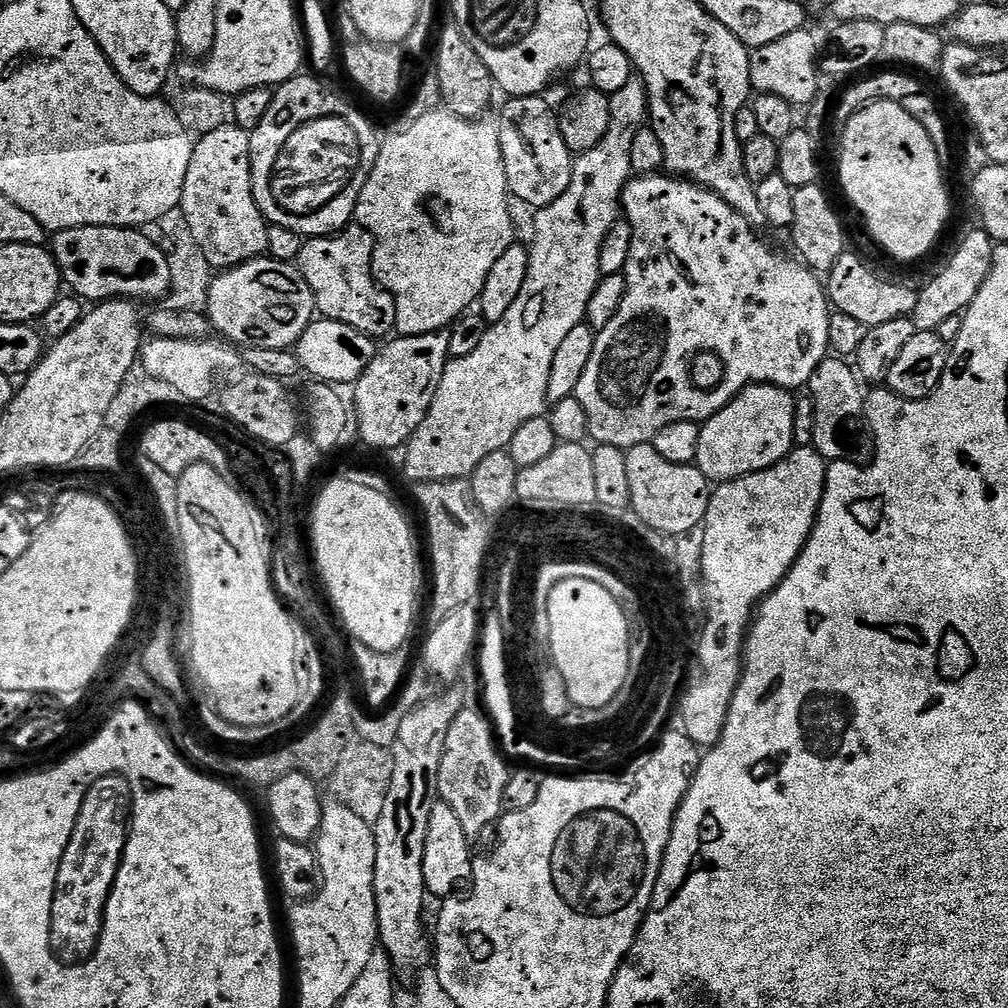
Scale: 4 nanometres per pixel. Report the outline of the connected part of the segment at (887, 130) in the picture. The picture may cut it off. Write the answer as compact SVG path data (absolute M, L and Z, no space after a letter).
M878 100L856 112L843 125L844 137L840 140L840 184L848 200L860 211L868 223L872 236L896 260L920 260L936 244L936 239L948 224L952 204L948 201L948 188L944 185L945 169L930 142L930 134L922 130L910 114L906 114L903 103L895 100Z

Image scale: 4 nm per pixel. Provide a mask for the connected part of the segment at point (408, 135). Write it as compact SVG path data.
M437 110L426 114L422 120L413 120L401 132L393 134L389 140L385 139L380 146L380 153L374 162L374 170L370 170L370 178L366 178L366 186L362 186L362 194L356 203L355 223L362 226L367 232L371 232L376 240L374 254L372 255L372 275L377 284L394 298L394 310L396 311L395 331L400 336L418 336L430 334L440 329L447 329L456 323L461 316L469 311L468 308L479 301L482 294L482 286L486 286L486 278L490 278L490 269L494 262L510 250L512 244L517 243L516 224L512 221L512 208L508 205L510 193L506 182L506 166L502 162L502 146L500 145L499 127L487 124L487 119L475 120L461 119L453 112Z

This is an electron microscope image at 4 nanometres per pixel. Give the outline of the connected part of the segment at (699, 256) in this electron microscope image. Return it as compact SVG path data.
M657 174L629 179L622 197L622 216L632 227L630 258L626 258L626 266L622 273L626 282L626 294L622 298L622 306L618 306L618 314L614 314L614 318L610 318L610 322L606 322L606 326L596 332L594 354L590 354L590 362L586 362L582 382L578 382L576 387L578 402L582 402L582 410L586 410L589 437L596 444L609 444L625 450L639 444L650 444L658 430L674 426L674 422L700 424L709 420L714 414L718 414L718 410L725 408L742 389L752 384L773 384L789 390L803 389L808 385L814 370L818 370L818 366L830 352L828 335L832 312L825 285L817 273L799 259L775 252L756 233L759 231L752 223L742 218L742 214L738 214L738 210L734 210L725 200L718 198L718 194L703 188L701 184L693 184L687 178Z

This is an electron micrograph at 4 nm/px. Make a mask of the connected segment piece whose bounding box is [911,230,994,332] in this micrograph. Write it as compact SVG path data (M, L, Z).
M977 230L972 232L960 244L960 249L952 256L952 261L929 282L923 289L919 289L916 305L911 318L918 332L934 332L946 318L954 318L961 315L974 302L978 290L982 290L982 282L992 269L992 253L994 241L987 232Z

